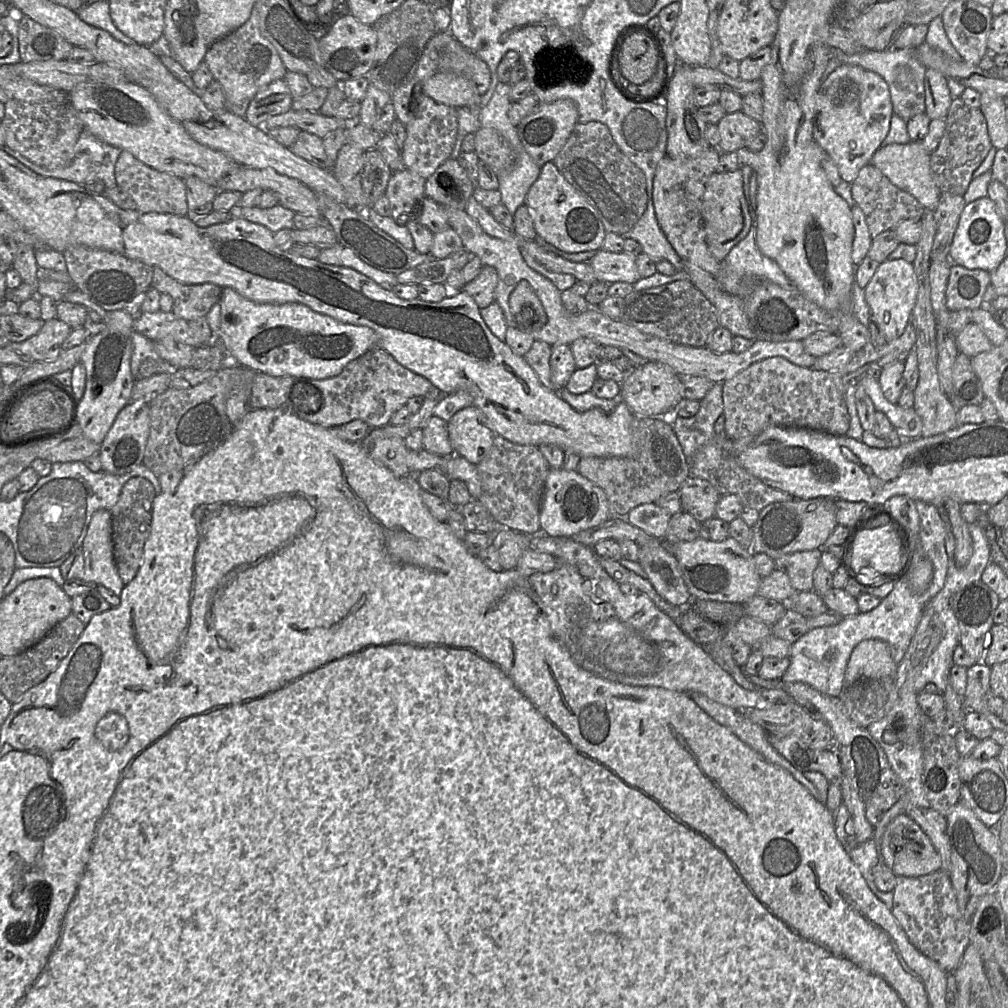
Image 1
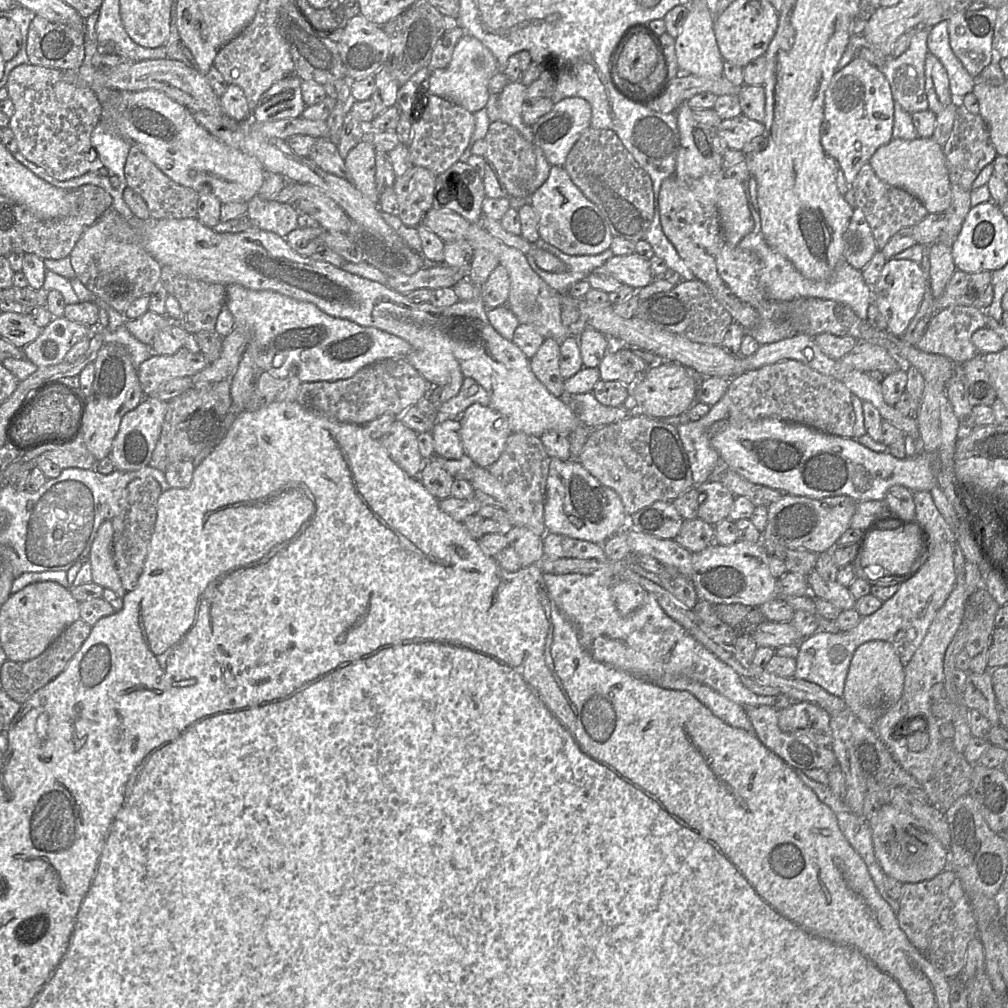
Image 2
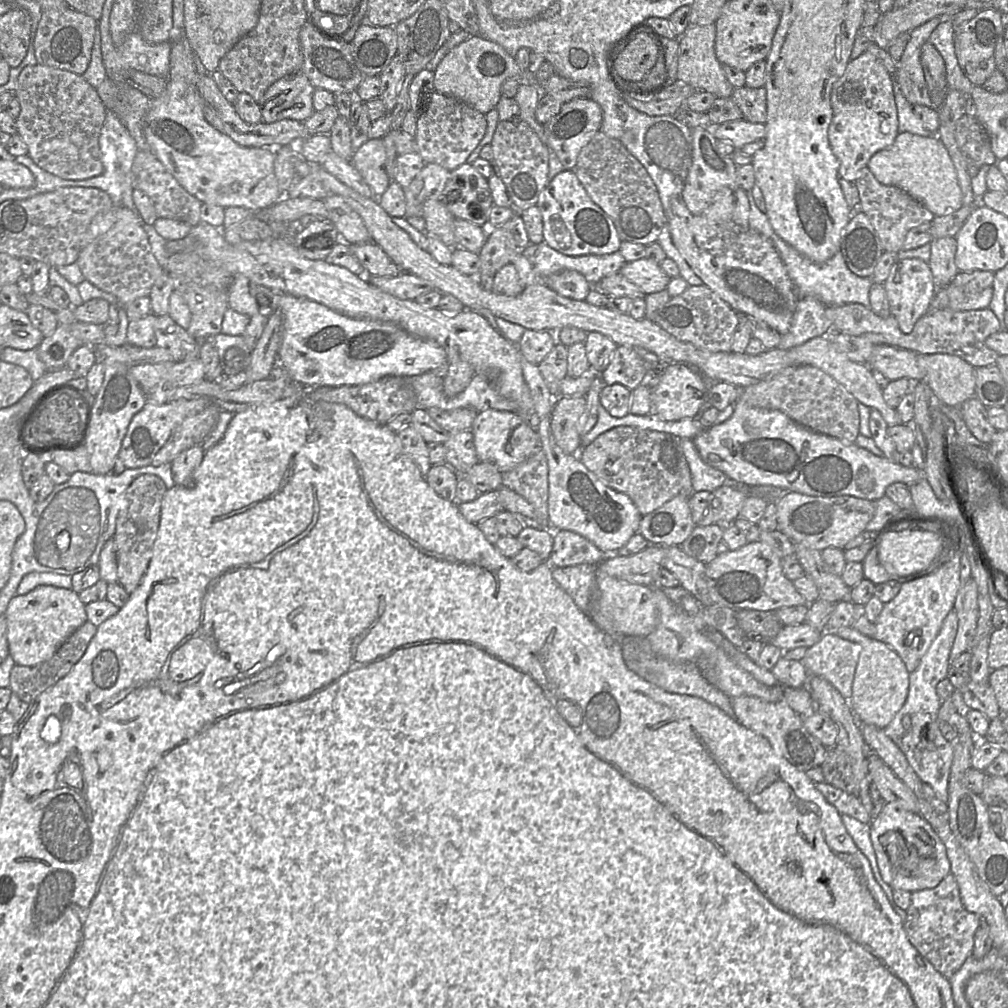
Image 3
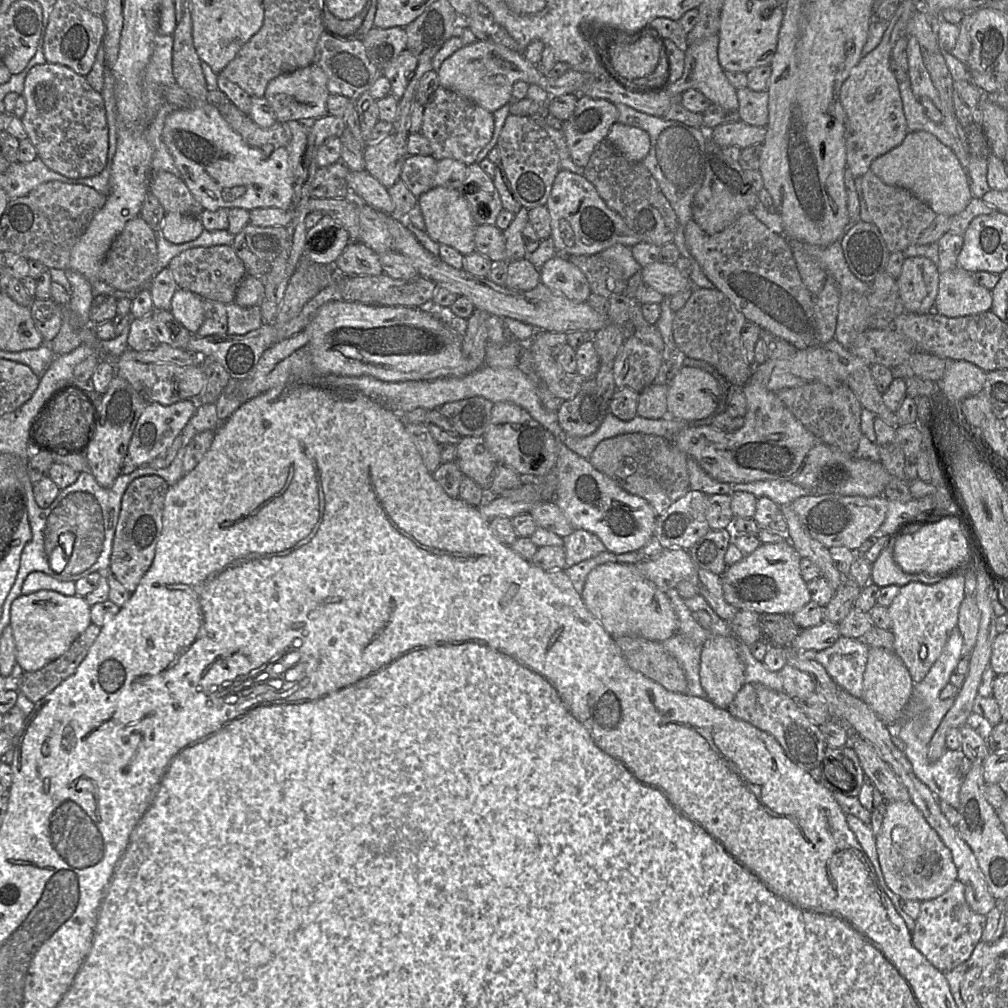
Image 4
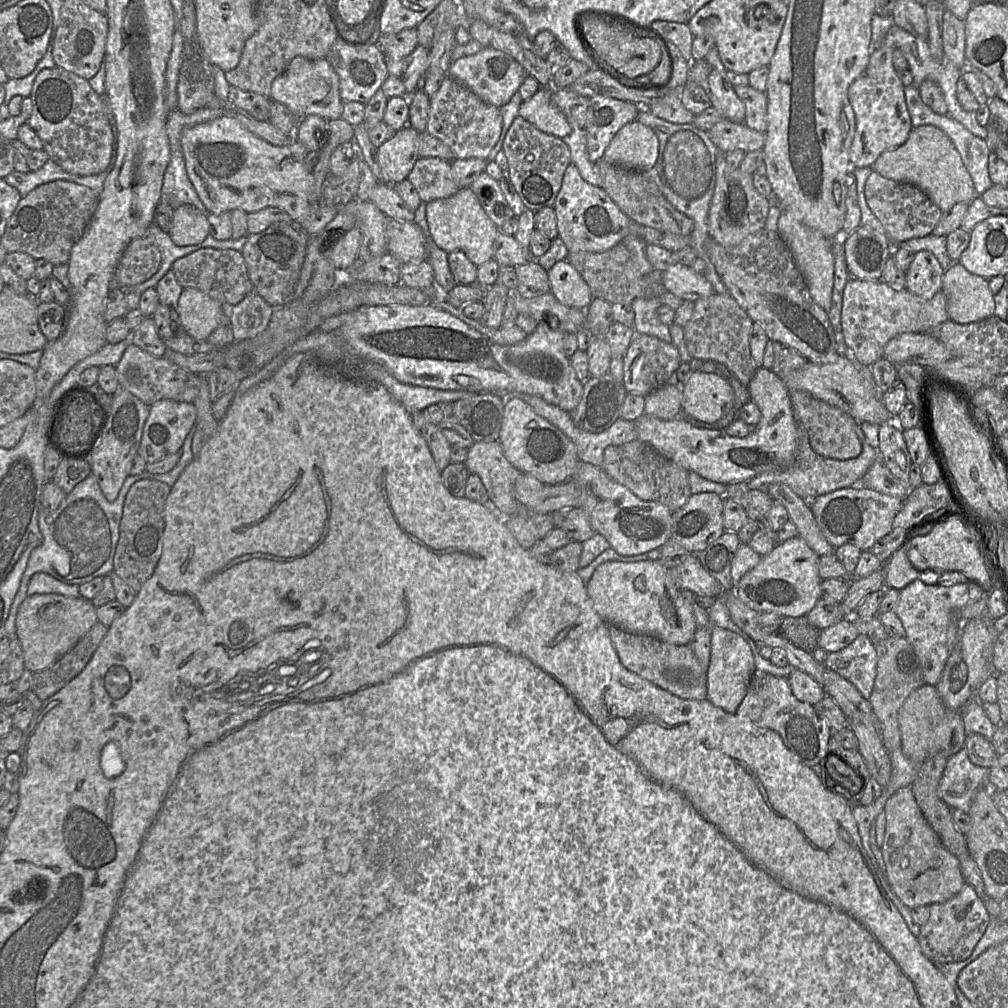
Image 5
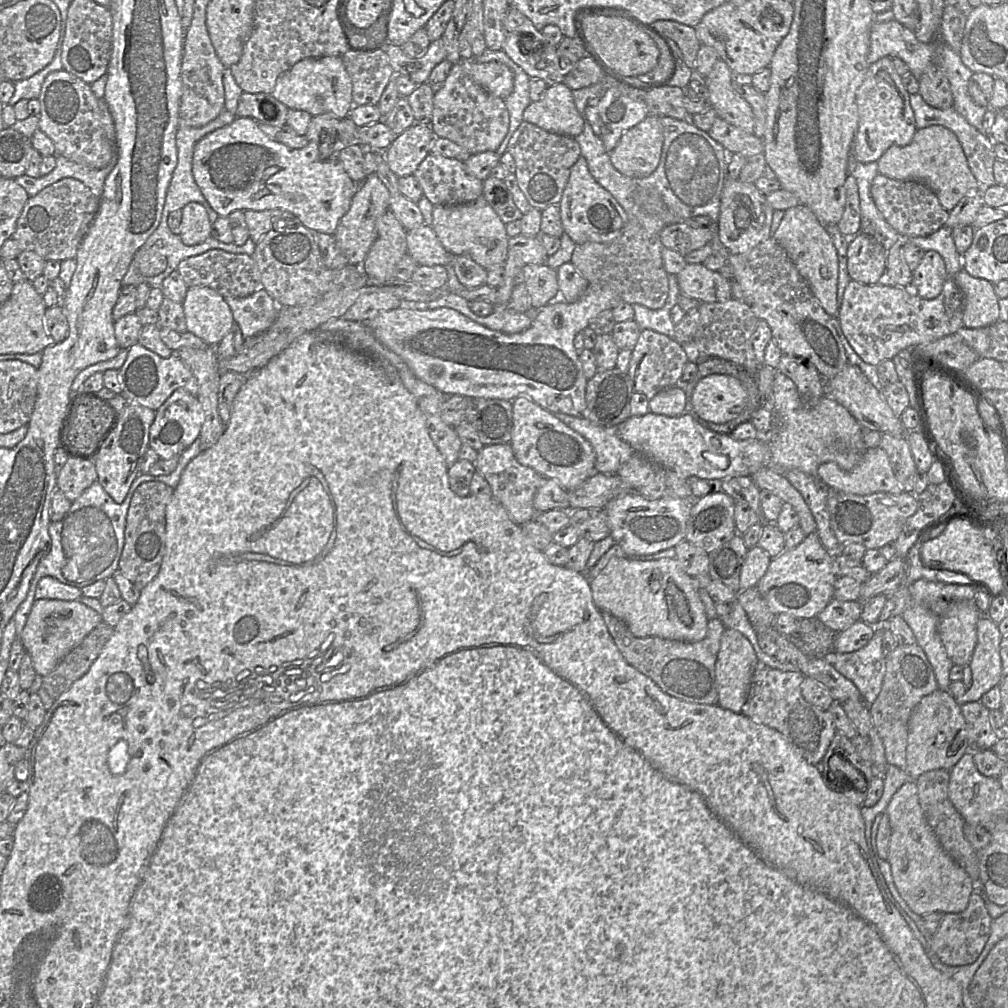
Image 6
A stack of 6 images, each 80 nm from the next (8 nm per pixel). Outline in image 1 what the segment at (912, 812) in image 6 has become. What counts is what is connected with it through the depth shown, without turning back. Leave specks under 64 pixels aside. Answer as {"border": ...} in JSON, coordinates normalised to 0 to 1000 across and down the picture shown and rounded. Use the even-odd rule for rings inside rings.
{"border":[[[901,808],[887,812],[879,820],[873,838],[874,854],[889,869],[913,870],[934,863],[934,850],[910,815]]]}

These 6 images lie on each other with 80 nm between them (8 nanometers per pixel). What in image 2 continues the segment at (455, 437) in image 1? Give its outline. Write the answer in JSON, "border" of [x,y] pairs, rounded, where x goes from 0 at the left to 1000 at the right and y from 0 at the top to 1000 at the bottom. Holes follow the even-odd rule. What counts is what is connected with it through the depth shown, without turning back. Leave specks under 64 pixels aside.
{"border":[[[469,401],[453,417],[461,453],[479,464],[494,456],[509,430],[503,415],[485,403]]]}

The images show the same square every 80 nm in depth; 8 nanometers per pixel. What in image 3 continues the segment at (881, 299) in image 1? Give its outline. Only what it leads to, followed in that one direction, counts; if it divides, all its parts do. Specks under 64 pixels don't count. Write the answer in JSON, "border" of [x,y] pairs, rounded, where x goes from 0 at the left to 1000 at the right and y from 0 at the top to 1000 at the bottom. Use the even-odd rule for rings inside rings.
{"border":[[[910,256],[892,258],[884,266],[876,284],[880,293],[883,313],[890,317],[896,330],[903,330],[911,316],[921,310],[929,291],[929,283],[921,261]]]}

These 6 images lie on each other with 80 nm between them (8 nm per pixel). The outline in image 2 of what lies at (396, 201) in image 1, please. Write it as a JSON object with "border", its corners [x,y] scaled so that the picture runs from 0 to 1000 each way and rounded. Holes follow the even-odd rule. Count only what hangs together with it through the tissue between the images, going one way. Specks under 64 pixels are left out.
{"border":[[[410,165],[400,174],[392,176],[389,187],[395,198],[396,212],[394,214],[402,224],[413,225],[418,221],[423,211],[430,206],[433,177],[432,172],[417,165]]]}

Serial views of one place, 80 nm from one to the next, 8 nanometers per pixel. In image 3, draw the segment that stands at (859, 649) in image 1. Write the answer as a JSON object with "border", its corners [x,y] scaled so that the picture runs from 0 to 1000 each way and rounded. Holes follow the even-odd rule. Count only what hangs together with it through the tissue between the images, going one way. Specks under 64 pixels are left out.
{"border":[[[865,634],[855,642],[842,693],[851,716],[878,722],[895,702],[901,689],[902,667],[892,650],[879,638]]]}

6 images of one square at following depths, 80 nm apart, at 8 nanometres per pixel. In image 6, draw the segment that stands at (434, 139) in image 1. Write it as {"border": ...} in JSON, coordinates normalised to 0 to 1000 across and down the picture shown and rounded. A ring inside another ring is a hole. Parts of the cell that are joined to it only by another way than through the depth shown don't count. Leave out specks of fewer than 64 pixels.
{"border":[[[461,59],[449,64],[439,86],[432,92],[427,125],[435,137],[444,138],[468,154],[492,150],[505,128],[505,112],[501,99],[473,83],[459,66]]]}

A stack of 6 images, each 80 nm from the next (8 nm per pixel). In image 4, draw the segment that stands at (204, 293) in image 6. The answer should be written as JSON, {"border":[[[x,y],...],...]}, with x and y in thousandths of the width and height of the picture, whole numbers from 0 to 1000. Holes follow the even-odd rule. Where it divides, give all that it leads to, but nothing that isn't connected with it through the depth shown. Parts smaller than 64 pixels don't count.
{"border":[[[177,287],[170,299],[170,311],[190,331],[194,331],[202,318],[202,298],[199,294]]]}

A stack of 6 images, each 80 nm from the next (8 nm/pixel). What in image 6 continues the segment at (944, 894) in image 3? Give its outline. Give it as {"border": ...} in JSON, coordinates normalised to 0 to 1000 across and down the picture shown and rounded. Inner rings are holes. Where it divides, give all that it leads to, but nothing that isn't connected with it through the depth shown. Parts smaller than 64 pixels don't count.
{"border":[[[972,881],[965,882],[959,901],[951,906],[937,906],[931,922],[923,930],[923,940],[932,951],[941,958],[964,956],[973,946],[983,923],[984,911],[981,908],[977,891]]]}

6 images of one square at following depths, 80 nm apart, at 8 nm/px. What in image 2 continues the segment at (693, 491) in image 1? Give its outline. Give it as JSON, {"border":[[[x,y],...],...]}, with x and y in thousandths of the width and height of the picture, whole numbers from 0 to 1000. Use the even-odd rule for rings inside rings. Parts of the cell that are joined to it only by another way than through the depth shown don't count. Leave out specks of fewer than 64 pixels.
{"border":[[[701,477],[688,481],[688,484],[691,484],[691,488],[698,488],[692,494],[692,515],[705,521],[721,515],[729,492],[719,482],[713,478]]]}

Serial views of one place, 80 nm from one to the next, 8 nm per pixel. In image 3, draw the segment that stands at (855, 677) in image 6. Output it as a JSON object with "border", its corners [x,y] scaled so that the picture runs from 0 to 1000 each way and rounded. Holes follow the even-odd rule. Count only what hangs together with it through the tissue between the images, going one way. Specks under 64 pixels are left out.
{"border":[[[817,627],[814,634],[801,643],[794,655],[804,671],[813,671],[824,678],[842,694],[855,641],[836,634],[824,627]]]}

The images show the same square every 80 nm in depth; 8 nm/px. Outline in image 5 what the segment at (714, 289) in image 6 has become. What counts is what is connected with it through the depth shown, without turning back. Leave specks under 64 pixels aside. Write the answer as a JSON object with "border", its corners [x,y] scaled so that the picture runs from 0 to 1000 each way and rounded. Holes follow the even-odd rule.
{"border":[[[668,262],[658,269],[657,282],[660,289],[687,300],[709,291],[706,282],[696,271],[677,262]]]}

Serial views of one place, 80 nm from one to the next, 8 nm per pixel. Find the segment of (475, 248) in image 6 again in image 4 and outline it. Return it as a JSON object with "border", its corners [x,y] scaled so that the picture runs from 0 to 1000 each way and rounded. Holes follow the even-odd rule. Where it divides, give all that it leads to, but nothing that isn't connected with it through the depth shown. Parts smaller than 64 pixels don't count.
{"border":[[[431,186],[415,196],[424,232],[435,242],[452,247],[459,254],[471,250],[471,229],[474,222],[470,219],[464,199],[452,187]]]}

